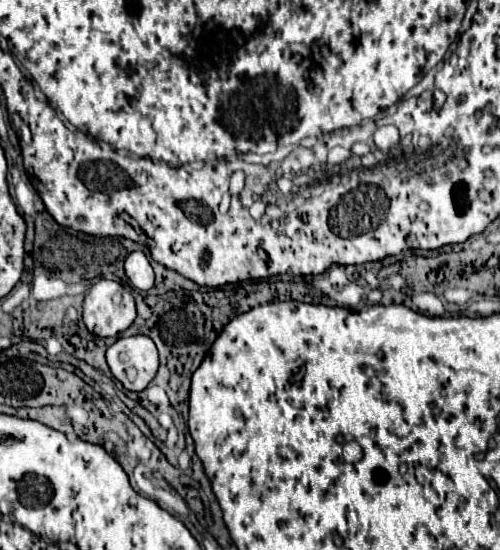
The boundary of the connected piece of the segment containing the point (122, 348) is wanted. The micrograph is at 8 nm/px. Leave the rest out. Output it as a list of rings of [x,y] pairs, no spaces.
[[[146,335],[118,338],[108,347],[106,359],[112,375],[128,391],[144,391],[159,368],[158,350]]]

